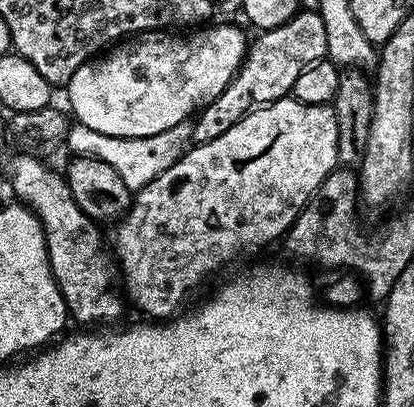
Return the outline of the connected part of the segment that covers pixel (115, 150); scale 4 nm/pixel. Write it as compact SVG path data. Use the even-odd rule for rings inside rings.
M190 119L181 121L175 127L170 127L168 131L142 137L108 136L75 122L70 126L65 144L72 151L71 154L94 157L108 163L110 167L115 168L120 179L124 181L124 185L135 193L144 188L152 179L170 169L172 163L181 161L181 157L193 140L193 135L194 121Z

